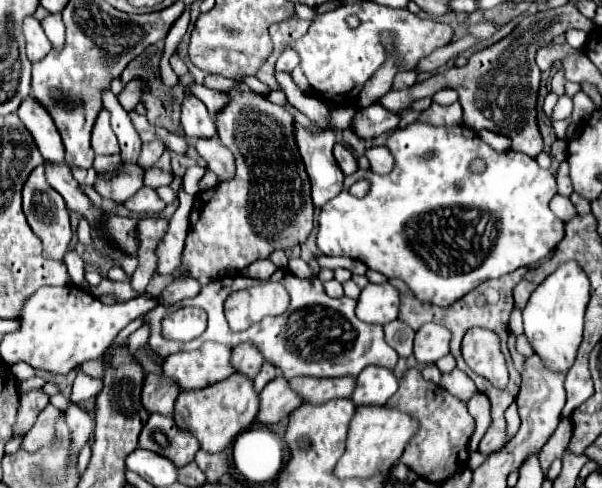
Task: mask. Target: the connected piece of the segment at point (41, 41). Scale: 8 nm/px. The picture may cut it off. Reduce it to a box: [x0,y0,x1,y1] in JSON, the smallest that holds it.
[23,17,51,61]

